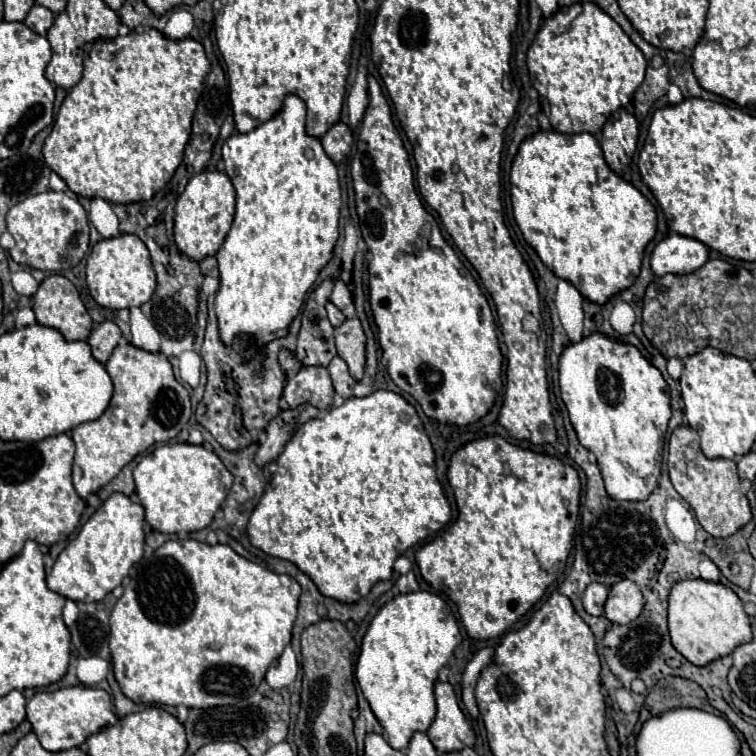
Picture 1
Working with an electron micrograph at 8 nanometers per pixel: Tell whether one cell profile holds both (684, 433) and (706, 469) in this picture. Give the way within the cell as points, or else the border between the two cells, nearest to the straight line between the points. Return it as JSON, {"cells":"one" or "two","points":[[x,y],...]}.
{"cells":"one","points":[[696,449]]}

